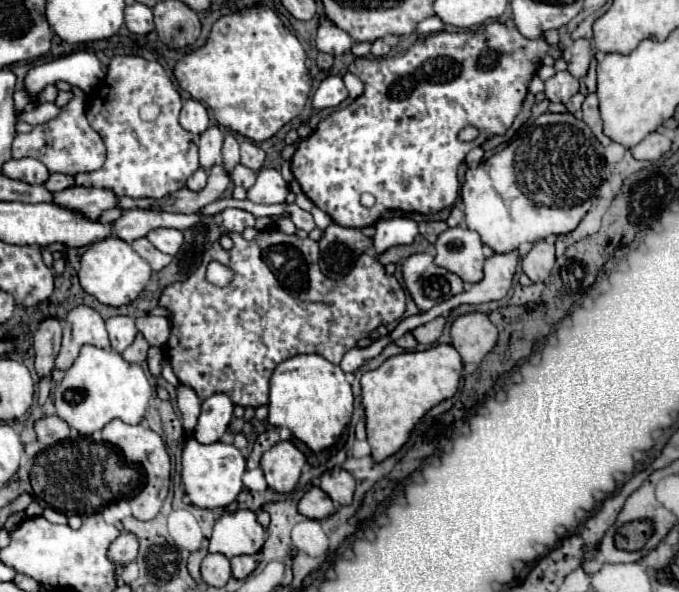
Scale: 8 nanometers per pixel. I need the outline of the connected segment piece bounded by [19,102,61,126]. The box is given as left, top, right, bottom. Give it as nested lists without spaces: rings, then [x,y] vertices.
[[[41,104],[41,106],[37,106],[35,110],[31,110],[31,112],[23,112],[19,118],[23,118],[25,122],[29,122],[31,126],[37,126],[37,124],[45,124],[47,120],[51,120],[51,118],[55,118],[57,114],[61,112],[61,108],[57,108],[55,104]]]

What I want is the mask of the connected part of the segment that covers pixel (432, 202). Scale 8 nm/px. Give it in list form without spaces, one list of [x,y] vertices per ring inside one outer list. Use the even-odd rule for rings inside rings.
[[[489,22],[475,32],[431,34],[429,38],[415,42],[401,56],[355,58],[349,72],[363,80],[365,92],[345,110],[337,110],[321,120],[317,130],[309,138],[301,140],[293,154],[291,170],[307,198],[327,212],[333,222],[349,228],[371,226],[389,210],[433,214],[453,206],[459,196],[459,164],[471,148],[509,130],[523,106],[529,82],[541,68],[545,56],[561,58],[563,52],[559,46],[547,44],[543,38],[529,40],[517,28]],[[469,124],[479,130],[479,136],[473,142],[461,142],[457,134]],[[365,192],[375,196],[375,204],[371,208],[361,206],[361,194]]]

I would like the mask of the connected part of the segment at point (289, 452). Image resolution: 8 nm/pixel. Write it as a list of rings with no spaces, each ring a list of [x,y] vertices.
[[[280,441],[261,458],[261,470],[271,490],[279,494],[291,492],[301,476],[305,456],[290,441]]]

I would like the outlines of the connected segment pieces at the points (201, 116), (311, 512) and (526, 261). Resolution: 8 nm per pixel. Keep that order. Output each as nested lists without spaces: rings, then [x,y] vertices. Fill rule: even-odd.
[[[189,98],[183,102],[183,108],[181,108],[181,116],[179,116],[179,124],[193,132],[193,134],[201,134],[207,130],[209,126],[209,116],[207,116],[207,110],[201,102]]]
[[[313,486],[301,500],[299,500],[299,512],[307,518],[313,520],[321,520],[327,518],[335,512],[335,504],[333,500],[317,486]]]
[[[539,242],[531,248],[531,252],[523,258],[523,272],[531,278],[531,282],[545,282],[555,264],[555,248],[547,242]]]

